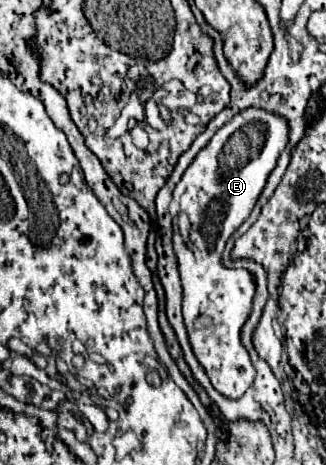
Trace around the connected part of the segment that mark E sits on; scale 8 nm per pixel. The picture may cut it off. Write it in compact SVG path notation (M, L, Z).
M247 108L245 112L239 112L229 124L217 130L211 142L193 158L193 162L189 164L183 178L173 190L173 198L179 202L181 210L189 216L189 222L191 222L191 230L189 230L191 242L187 244L183 240L175 240L173 244L177 264L179 264L179 276L183 284L183 320L185 320L189 344L193 348L195 358L205 368L213 388L227 398L241 398L241 394L245 394L245 390L253 384L253 378L255 378L255 368L239 338L241 326L251 312L255 282L251 274L243 268L239 270L223 268L221 254L223 254L225 242L231 238L231 234L241 226L241 222L245 222L245 218L253 210L267 182L267 176L275 168L277 158L287 144L287 132L289 132L287 122L281 116L269 114L259 108Z

